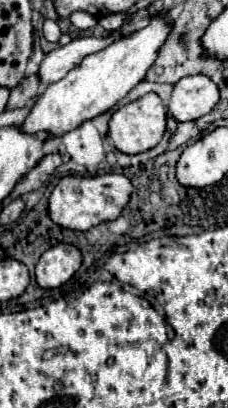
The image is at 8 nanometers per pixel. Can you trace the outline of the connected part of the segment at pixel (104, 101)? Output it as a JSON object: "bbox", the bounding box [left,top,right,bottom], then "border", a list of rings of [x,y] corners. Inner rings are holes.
{"bbox":[21,16,173,138],"border":[[[153,16],[145,28],[135,30],[123,36],[121,40],[109,44],[107,48],[83,58],[83,62],[75,66],[63,80],[47,86],[47,90],[37,98],[29,116],[21,124],[21,130],[23,132],[47,130],[51,138],[55,138],[77,128],[81,122],[91,120],[113,108],[121,98],[127,96],[127,92],[133,86],[137,86],[145,78],[147,70],[153,66],[157,58],[159,48],[165,44],[171,28],[173,26],[167,20]]]}

